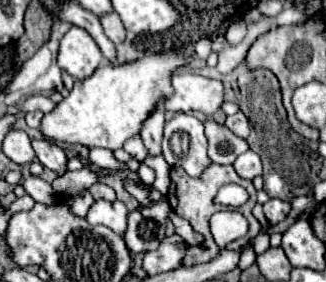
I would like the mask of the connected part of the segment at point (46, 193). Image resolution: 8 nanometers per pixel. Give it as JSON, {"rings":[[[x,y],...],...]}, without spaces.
{"rings":[[[27,177],[25,181],[23,181],[23,187],[25,187],[25,191],[35,199],[35,201],[39,201],[39,203],[55,203],[57,201],[57,197],[55,197],[55,191],[53,191],[53,187],[51,187],[51,183],[47,183],[47,181],[43,181],[41,177]]]}

